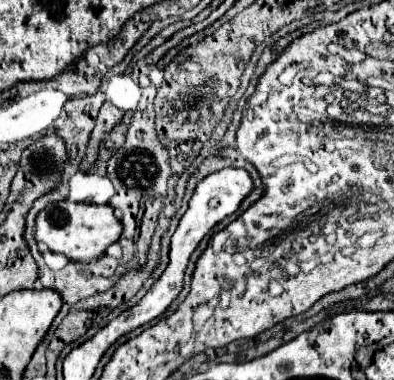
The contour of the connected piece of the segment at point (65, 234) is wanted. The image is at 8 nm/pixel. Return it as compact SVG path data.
M59 201L49 203L35 221L35 239L43 243L49 251L67 255L71 261L93 261L105 255L107 247L117 243L123 235L123 225L115 217L113 207L93 205L93 203L71 203Z

